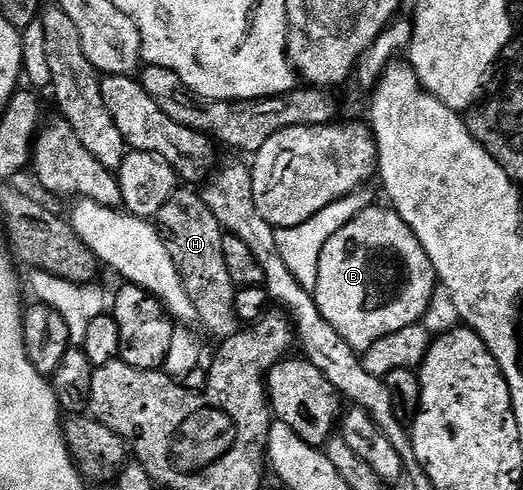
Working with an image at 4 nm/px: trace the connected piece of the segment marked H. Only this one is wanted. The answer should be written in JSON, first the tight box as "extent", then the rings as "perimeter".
{"extent":[154,190,242,342],"perimeter":[[[177,190],[154,220],[166,242],[166,250],[170,250],[170,258],[174,258],[174,266],[178,266],[186,294],[190,294],[190,302],[194,302],[199,323],[204,323],[205,330],[223,342],[237,335],[242,328],[240,319],[236,317],[238,289],[230,278],[230,270],[226,270],[226,258],[222,254],[226,233],[218,218],[210,214],[210,206],[206,206],[203,195],[196,190],[188,191],[192,192]]]}

